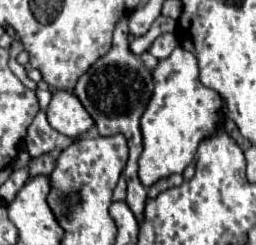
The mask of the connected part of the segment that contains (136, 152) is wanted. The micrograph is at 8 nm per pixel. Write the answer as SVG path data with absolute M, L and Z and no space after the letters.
M121 20L115 26L113 32L113 48L101 56L79 80L75 86L75 96L81 100L89 116L95 120L95 126L101 136L113 136L113 134L123 134L129 144L129 160L123 170L125 180L127 180L127 206L135 214L137 222L143 222L143 212L145 212L145 202L147 202L147 190L137 178L137 158L143 152L143 136L141 136L141 116L147 108L147 102L153 94L153 78L151 70L141 62L137 54L131 52L129 48L129 28L127 22Z

